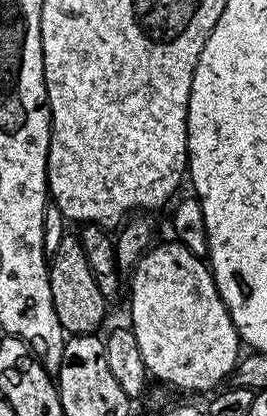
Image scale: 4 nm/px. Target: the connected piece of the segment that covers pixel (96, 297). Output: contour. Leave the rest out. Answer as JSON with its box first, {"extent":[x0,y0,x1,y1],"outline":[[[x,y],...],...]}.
{"extent":[48,234,107,336],"outline":[[[73,234],[65,235],[63,242],[59,242],[59,250],[52,252],[48,266],[51,302],[55,306],[55,318],[59,318],[63,330],[74,336],[96,333],[97,327],[105,320],[107,301],[103,294],[99,294],[99,285],[95,282],[95,274],[91,274],[91,266],[80,239]]]}

